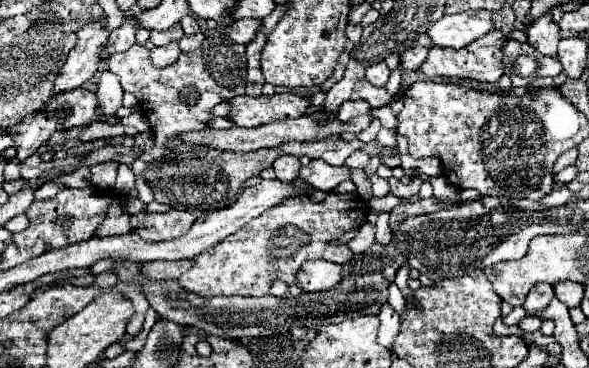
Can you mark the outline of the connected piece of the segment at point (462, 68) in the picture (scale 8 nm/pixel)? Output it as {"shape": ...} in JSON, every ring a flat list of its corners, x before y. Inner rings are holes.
{"shape":[[491,31,489,35,469,43,463,49,429,49,427,61,421,65,421,73,427,77,439,75,439,77,463,77,463,79,475,79,483,83,495,83,503,75,503,45,507,43,505,35,501,31]]}

